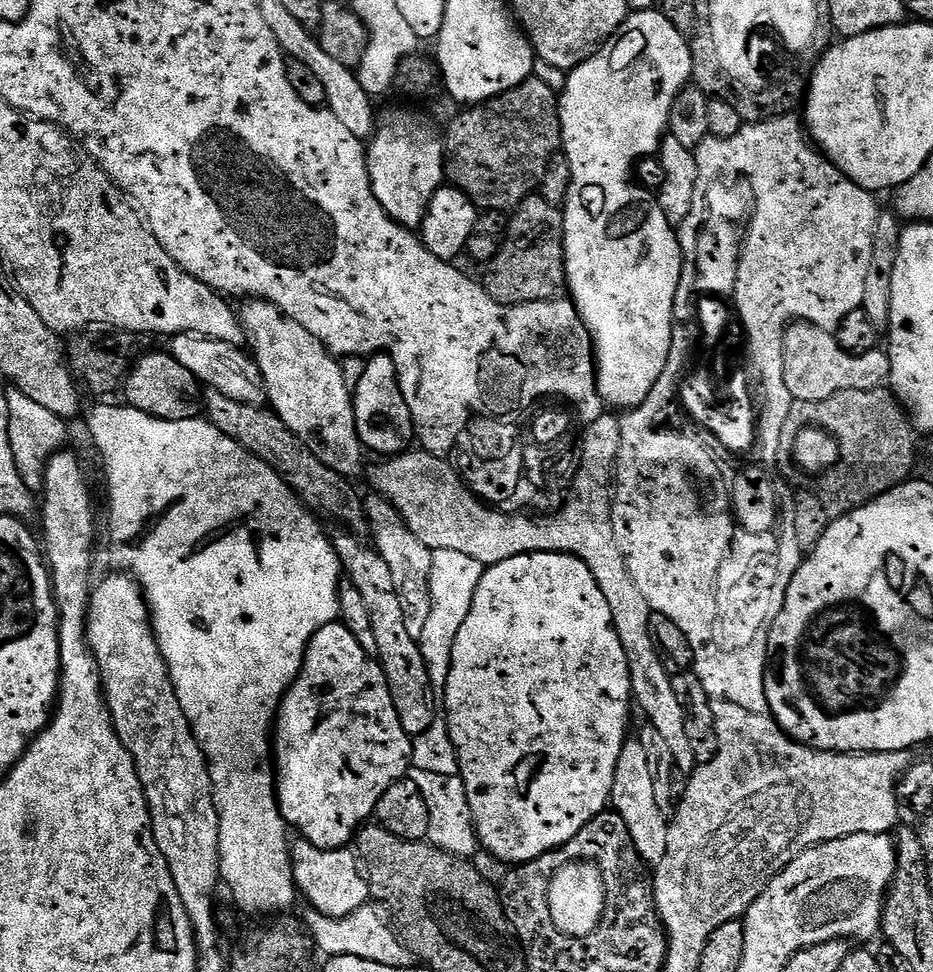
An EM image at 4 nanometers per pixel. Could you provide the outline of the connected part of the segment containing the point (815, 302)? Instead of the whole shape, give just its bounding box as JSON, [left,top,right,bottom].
[696,114,881,360]

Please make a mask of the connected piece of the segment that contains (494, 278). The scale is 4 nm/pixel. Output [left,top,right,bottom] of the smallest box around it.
[482,194,566,304]

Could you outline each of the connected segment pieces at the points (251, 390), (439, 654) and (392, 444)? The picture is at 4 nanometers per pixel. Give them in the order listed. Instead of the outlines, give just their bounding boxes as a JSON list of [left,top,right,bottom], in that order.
[[170,334,265,405],[419,550,485,694],[352,354,413,458]]

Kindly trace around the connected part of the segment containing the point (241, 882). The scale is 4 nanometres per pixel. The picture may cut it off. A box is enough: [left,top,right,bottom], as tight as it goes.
[92,404,342,912]

